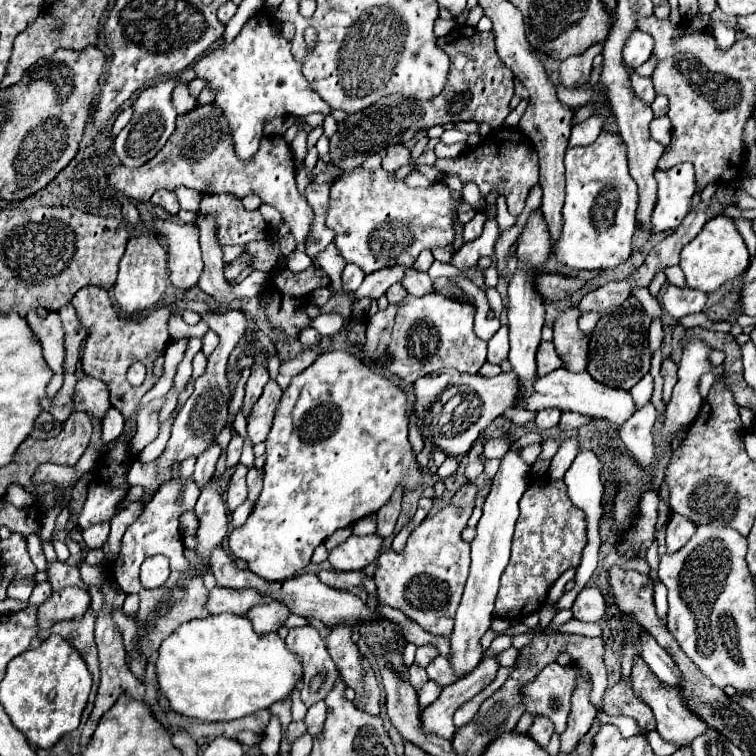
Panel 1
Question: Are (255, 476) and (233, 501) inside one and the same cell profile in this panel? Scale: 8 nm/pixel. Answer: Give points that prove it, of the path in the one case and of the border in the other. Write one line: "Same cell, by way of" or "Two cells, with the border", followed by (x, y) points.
Two cells, with the border (247, 500), (247, 474), (249, 472), (249, 469)

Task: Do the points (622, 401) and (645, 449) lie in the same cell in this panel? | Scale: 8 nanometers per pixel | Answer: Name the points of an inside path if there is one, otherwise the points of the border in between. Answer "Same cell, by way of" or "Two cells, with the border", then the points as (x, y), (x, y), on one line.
Two cells, with the border (616, 429), (620, 426), (623, 426), (624, 422), (627, 422), (628, 418), (631, 418), (636, 413), (637, 409)

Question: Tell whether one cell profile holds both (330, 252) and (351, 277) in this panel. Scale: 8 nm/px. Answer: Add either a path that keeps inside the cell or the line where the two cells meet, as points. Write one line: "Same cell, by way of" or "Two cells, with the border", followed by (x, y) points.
Two cells, with the border (345, 291), (341, 287), (341, 275), (347, 263)

